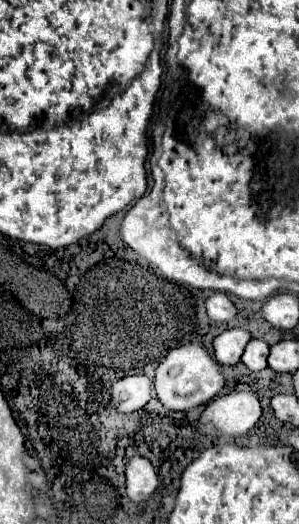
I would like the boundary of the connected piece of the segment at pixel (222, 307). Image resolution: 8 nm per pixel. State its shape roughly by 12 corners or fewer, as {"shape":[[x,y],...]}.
{"shape":[[222,292],[206,300],[214,322],[230,322],[238,314],[232,300]]}

